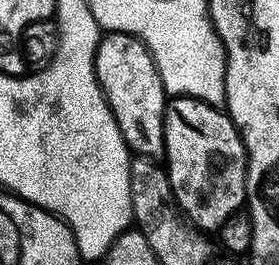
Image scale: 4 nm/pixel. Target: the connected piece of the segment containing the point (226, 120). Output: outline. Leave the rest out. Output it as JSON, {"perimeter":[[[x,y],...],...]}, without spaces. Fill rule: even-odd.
{"perimeter":[[[194,97],[172,98],[165,112],[164,164],[169,171],[173,200],[190,225],[220,231],[247,205],[249,153],[228,112]]]}

